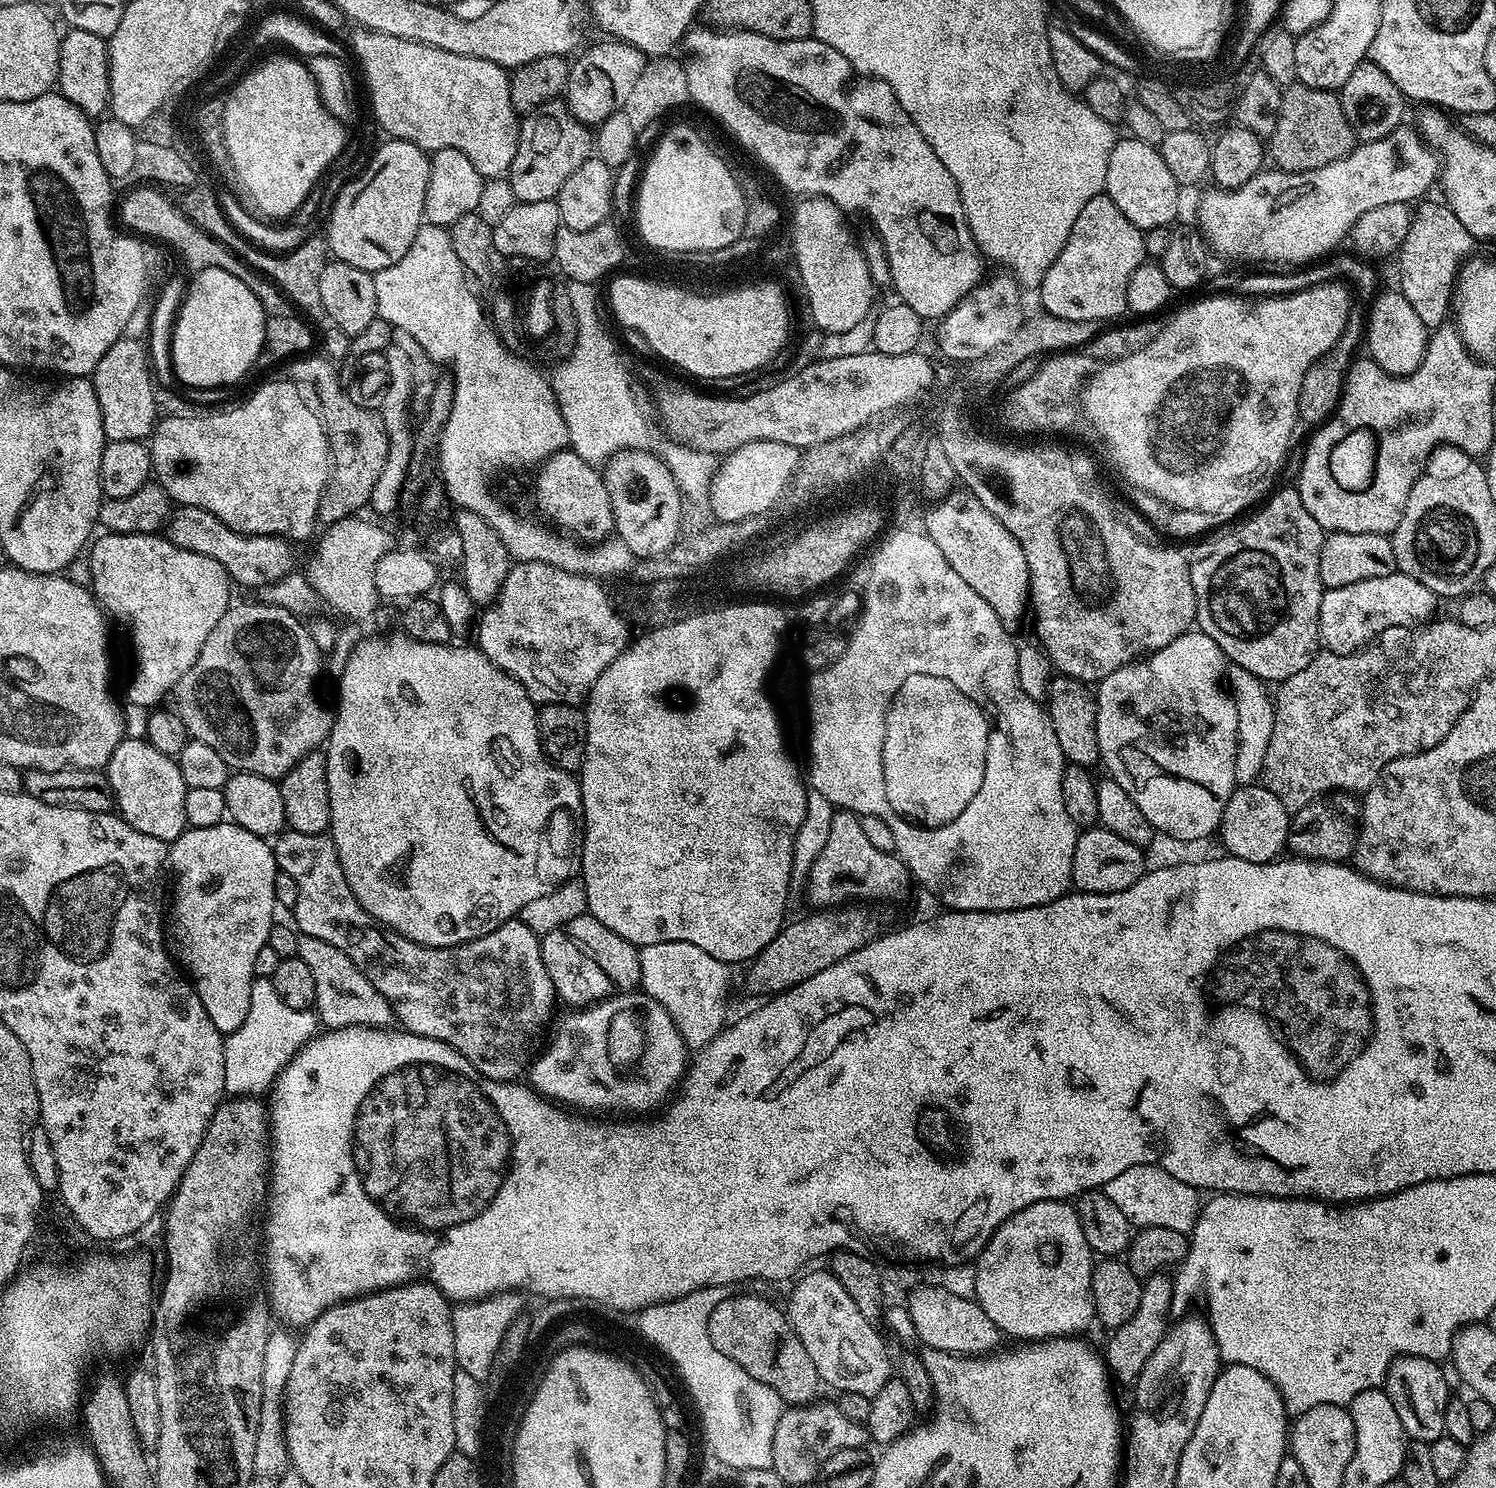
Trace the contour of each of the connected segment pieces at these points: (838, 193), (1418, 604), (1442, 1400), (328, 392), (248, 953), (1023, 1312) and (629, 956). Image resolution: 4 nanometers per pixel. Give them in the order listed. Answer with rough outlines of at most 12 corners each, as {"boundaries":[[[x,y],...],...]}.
{"boundaries":[[[689,28],[688,100],[790,195],[864,211],[899,303],[981,283],[956,180],[815,38]],[[1402,571],[1325,588],[1320,642],[1356,652],[1433,619],[1438,597]],[[1406,1356],[1386,1391],[1405,1433],[1445,1435],[1450,1393],[1439,1363]],[[293,359],[314,401],[330,471],[318,516],[329,526],[371,501],[386,466],[377,409],[350,402],[337,365]],[[231,822],[171,841],[166,940],[238,1030],[277,919],[276,853]],[[1062,1200],[1018,1210],[974,1261],[1005,1337],[1094,1324],[1094,1253]],[[590,914],[541,939],[556,996],[587,1006],[640,982],[637,945]]]}

